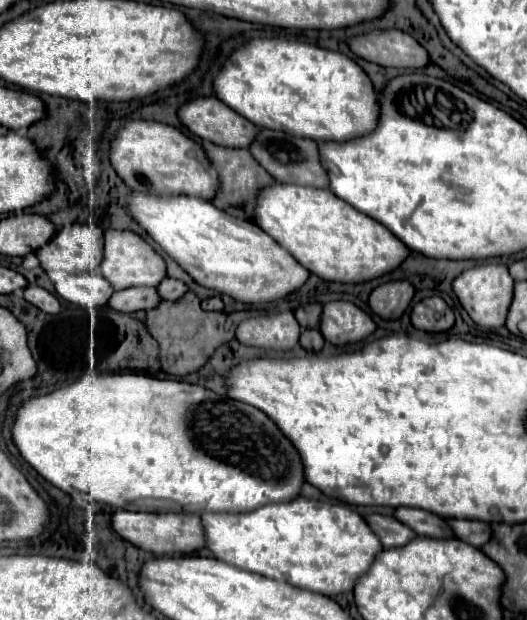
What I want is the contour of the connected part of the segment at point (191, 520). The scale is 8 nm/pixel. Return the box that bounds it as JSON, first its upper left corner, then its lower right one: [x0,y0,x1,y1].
[112,509,204,555]

